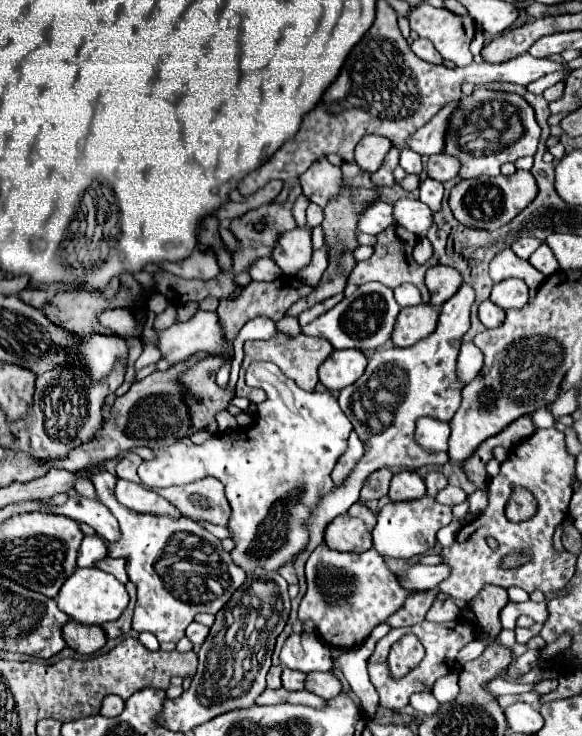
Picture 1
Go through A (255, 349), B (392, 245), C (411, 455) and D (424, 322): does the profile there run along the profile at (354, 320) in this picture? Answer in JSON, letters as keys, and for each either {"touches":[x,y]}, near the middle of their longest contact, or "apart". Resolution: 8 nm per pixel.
{"A":{"touches":[321,338]},"B":{"touches":[371,281]},"C":{"touches":[378,348]},"D":{"touches":[395,325]}}

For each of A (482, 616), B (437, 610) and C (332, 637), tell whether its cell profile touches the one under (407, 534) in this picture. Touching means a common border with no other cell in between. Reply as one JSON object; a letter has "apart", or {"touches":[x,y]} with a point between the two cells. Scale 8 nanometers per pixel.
{"A":"apart","B":"apart","C":{"touches":[378,552]}}

